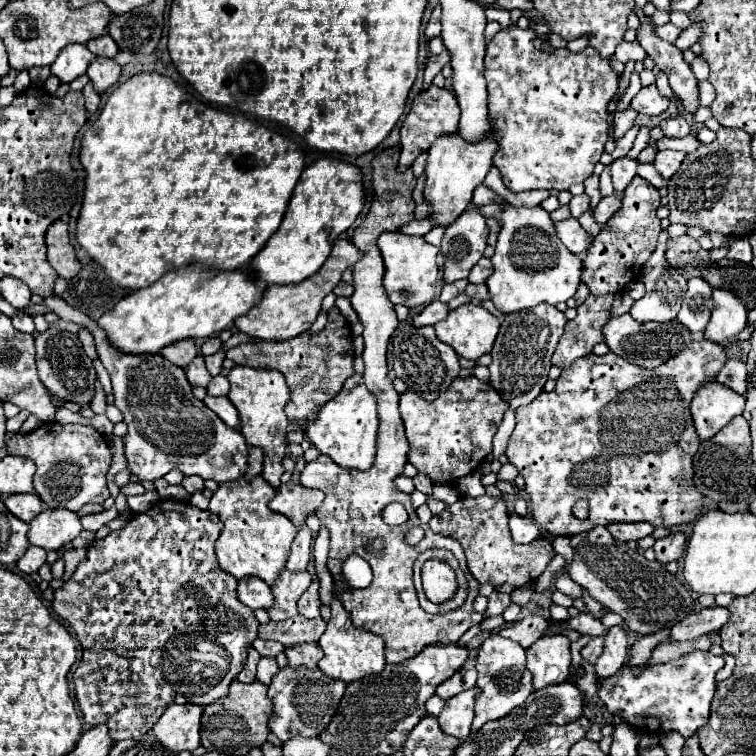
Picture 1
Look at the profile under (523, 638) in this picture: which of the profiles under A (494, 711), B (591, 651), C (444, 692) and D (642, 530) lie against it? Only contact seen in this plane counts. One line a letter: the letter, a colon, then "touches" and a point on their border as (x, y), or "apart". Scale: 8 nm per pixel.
A: touches (512, 640)
B: apart
C: apart
D: apart

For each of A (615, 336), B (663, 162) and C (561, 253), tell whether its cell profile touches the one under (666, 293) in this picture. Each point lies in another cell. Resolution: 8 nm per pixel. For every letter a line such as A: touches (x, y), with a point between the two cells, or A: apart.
A: touches (649, 321)
B: apart
C: apart

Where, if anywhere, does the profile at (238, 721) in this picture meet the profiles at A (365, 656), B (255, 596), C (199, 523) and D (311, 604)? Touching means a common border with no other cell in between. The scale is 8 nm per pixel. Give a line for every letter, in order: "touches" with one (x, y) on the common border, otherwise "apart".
A: apart
B: apart
C: touches (224, 696)
D: apart

